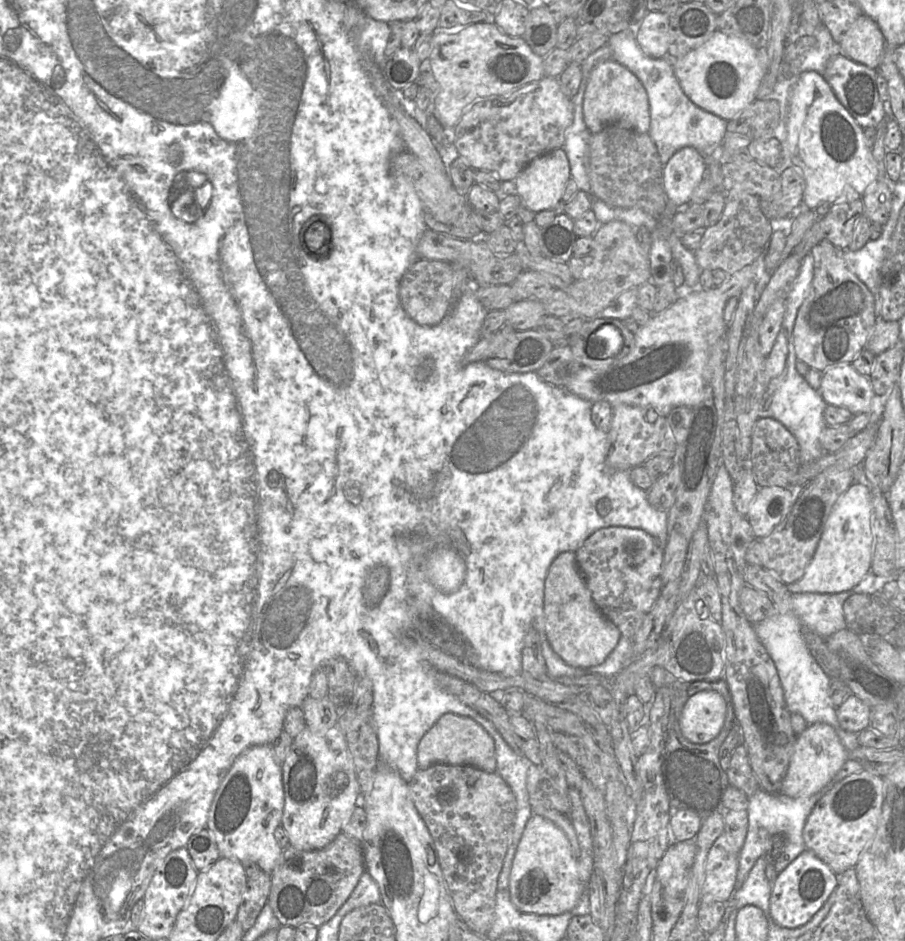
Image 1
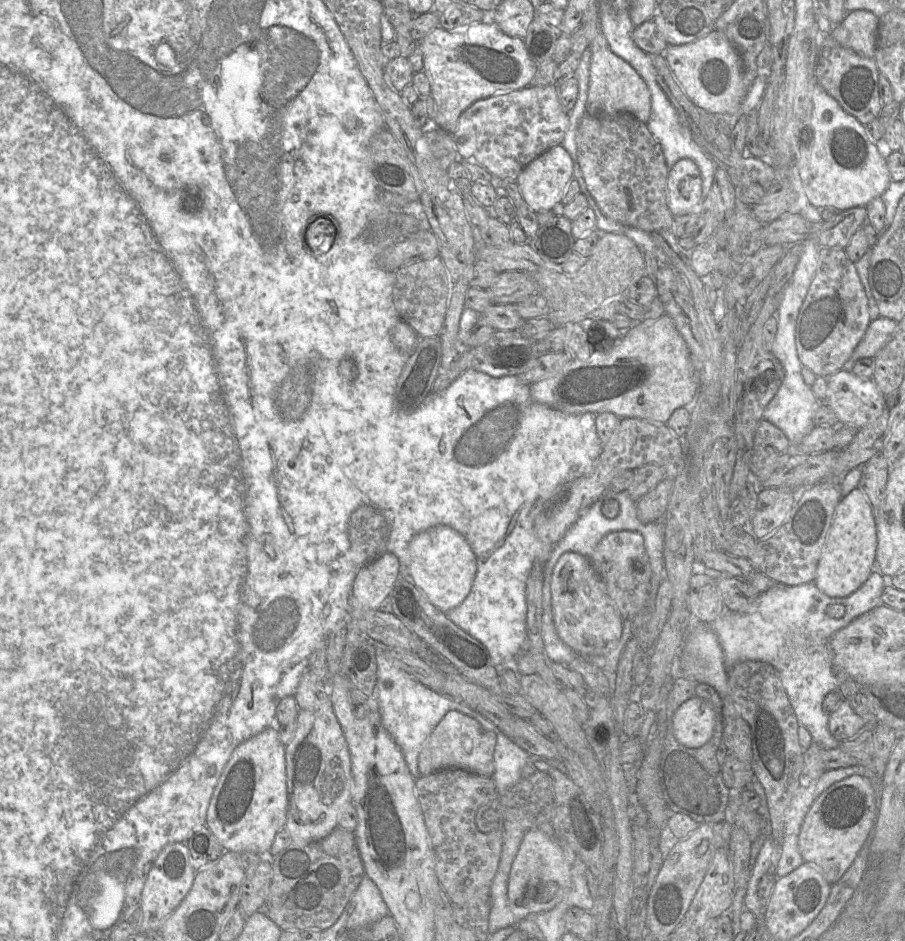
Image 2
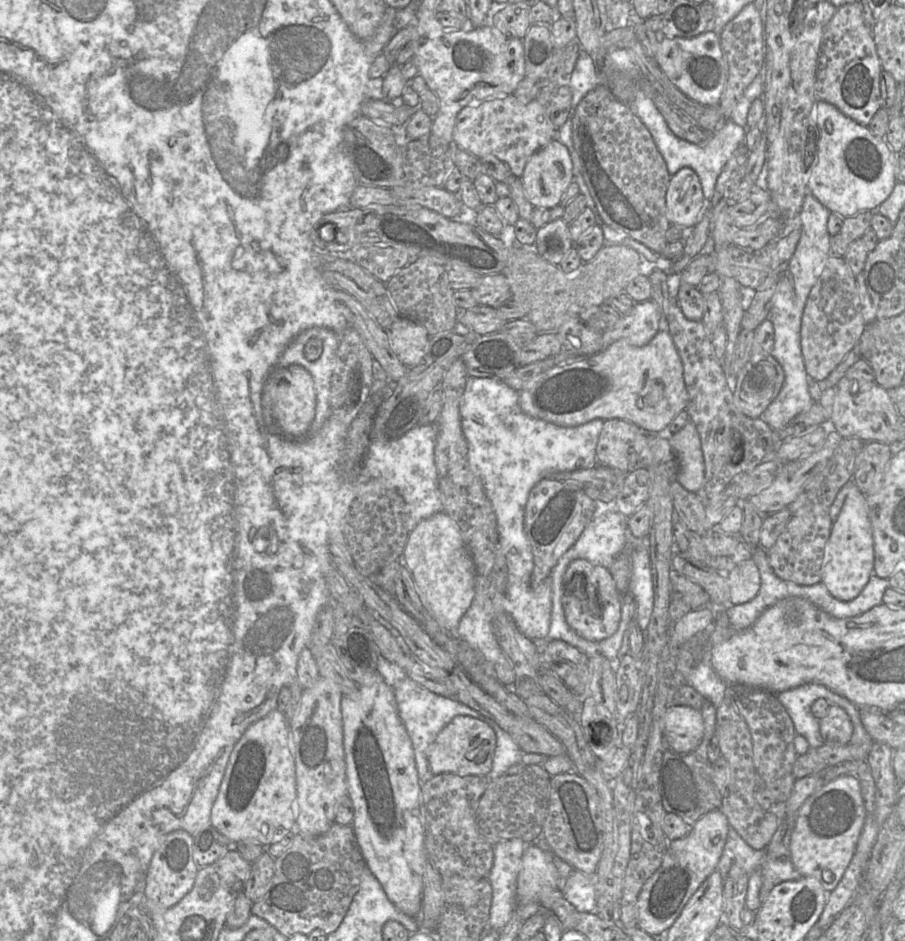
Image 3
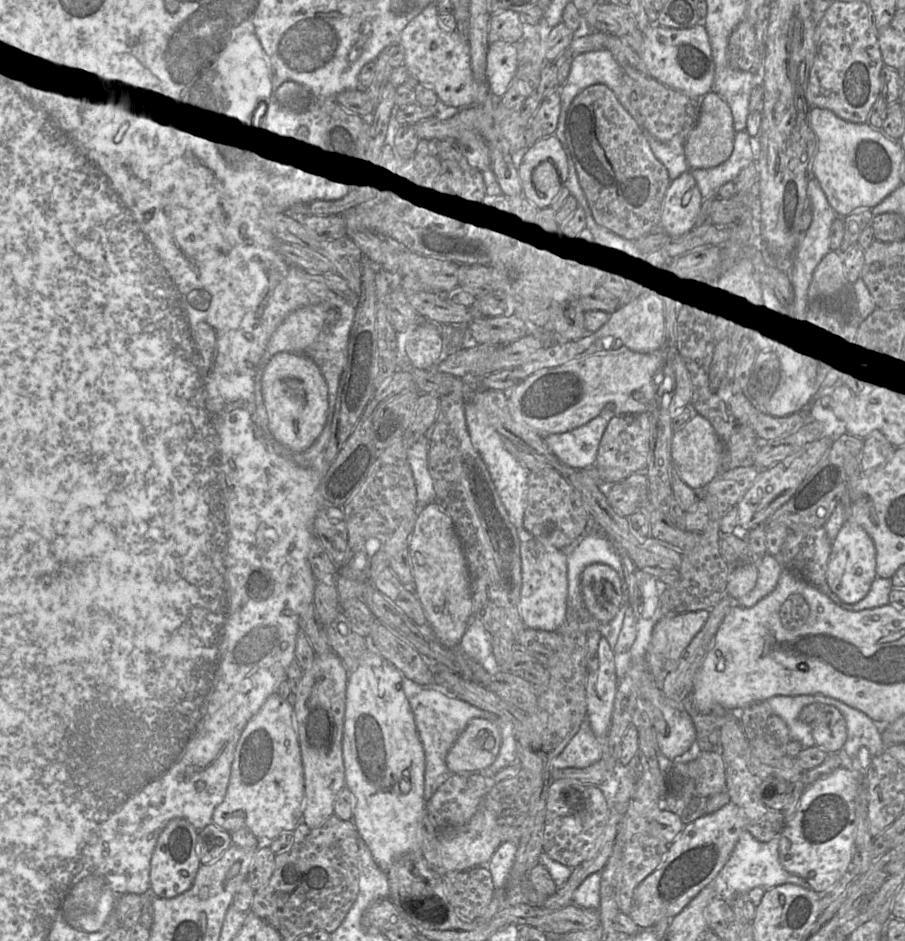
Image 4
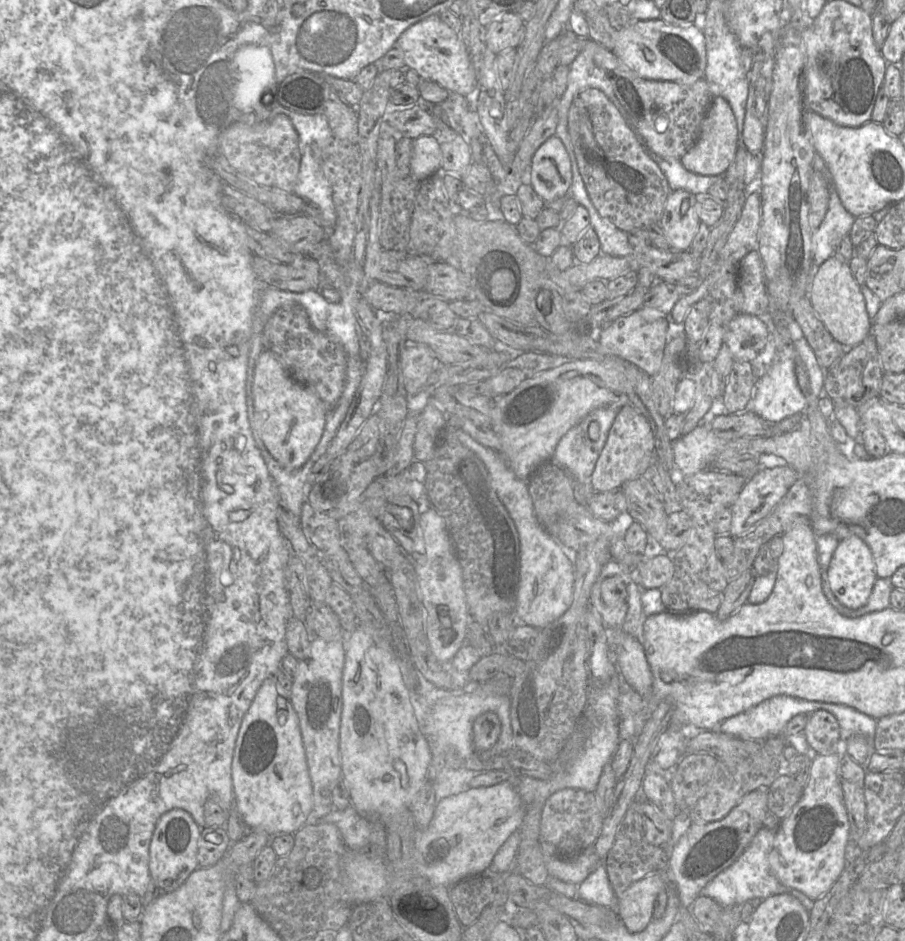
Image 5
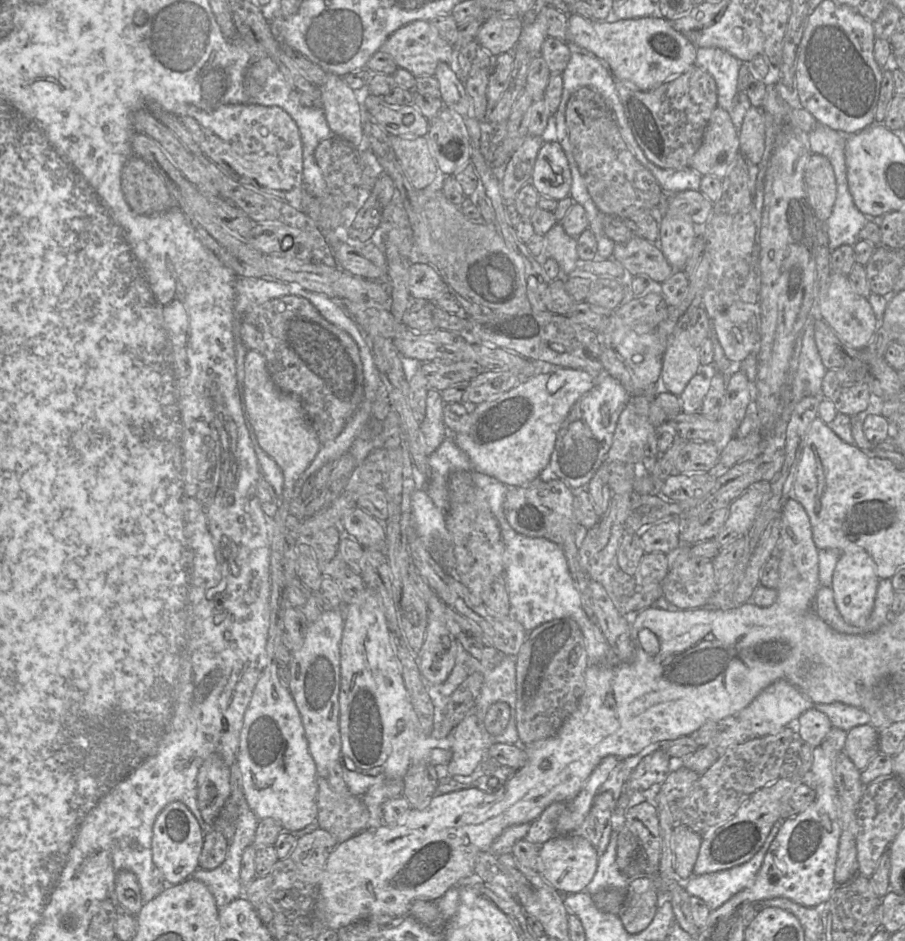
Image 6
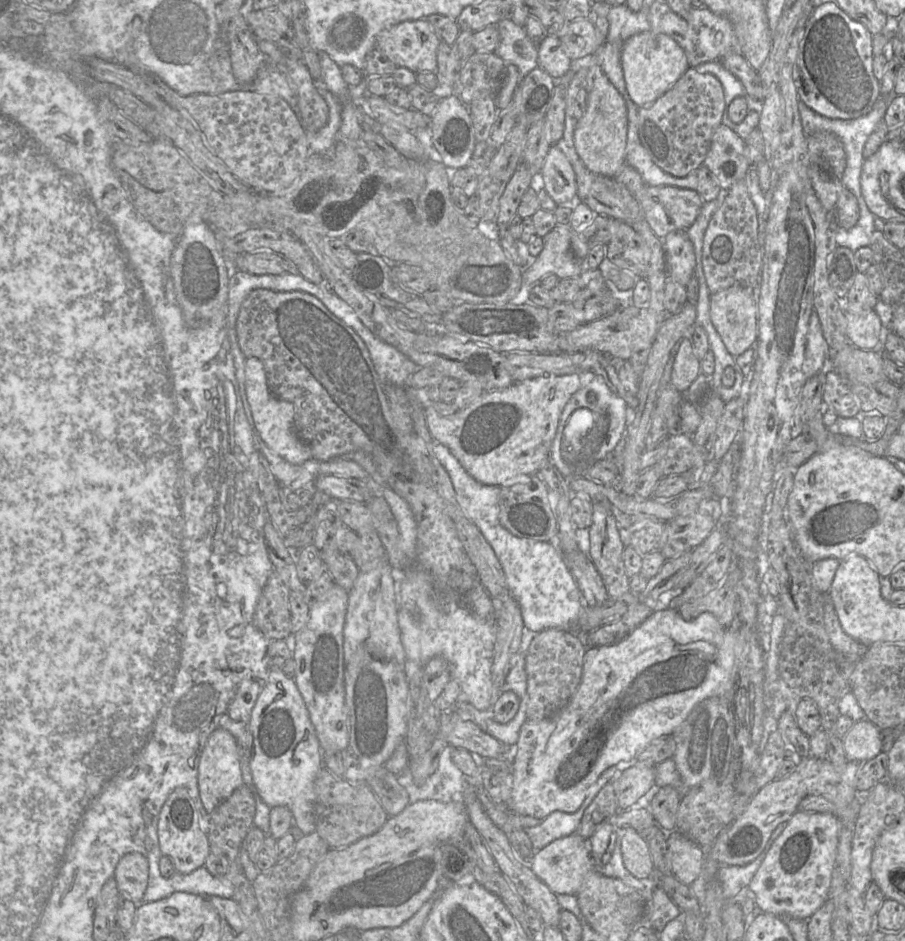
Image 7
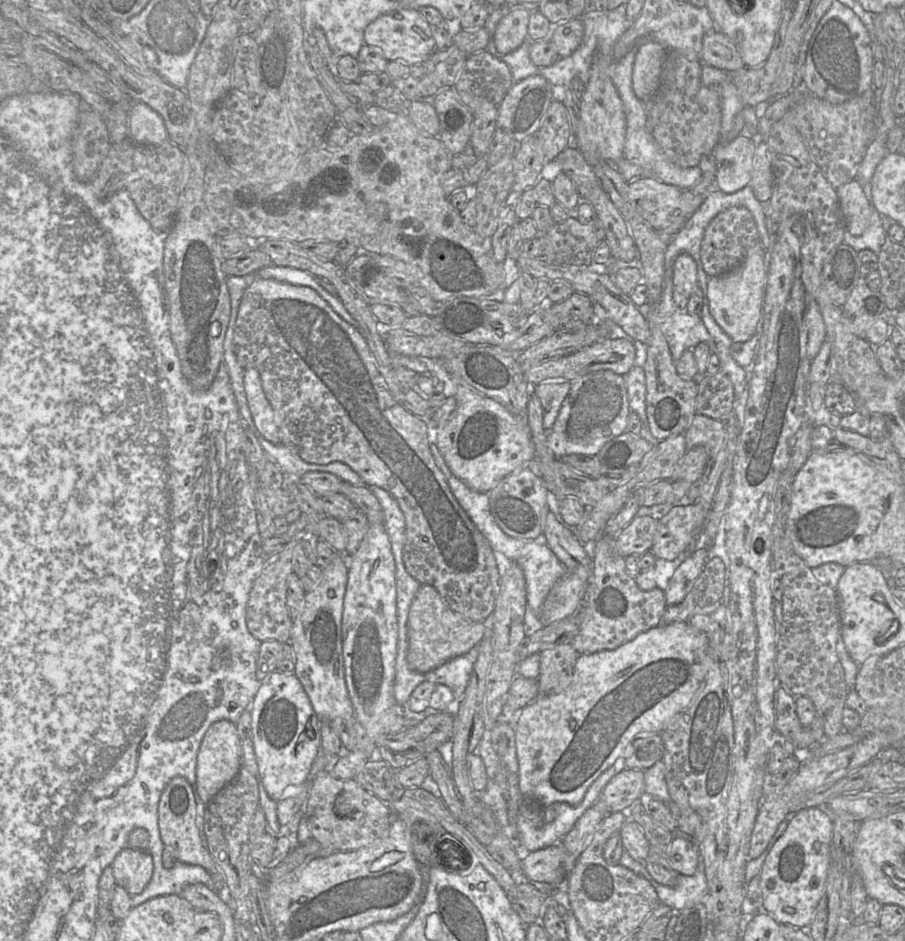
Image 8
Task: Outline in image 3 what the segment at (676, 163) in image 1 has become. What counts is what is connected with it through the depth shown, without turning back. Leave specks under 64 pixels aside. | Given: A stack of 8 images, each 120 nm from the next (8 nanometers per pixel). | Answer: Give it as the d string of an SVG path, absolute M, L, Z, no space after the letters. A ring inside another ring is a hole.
M683 167L672 175L666 193L666 216L671 225L692 229L706 209L702 186L696 172Z

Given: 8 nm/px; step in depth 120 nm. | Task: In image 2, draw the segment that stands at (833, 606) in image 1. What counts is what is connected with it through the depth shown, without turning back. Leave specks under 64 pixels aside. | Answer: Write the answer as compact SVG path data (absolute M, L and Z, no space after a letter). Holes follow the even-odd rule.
M874 569L864 584L846 597L829 597L814 582L797 586L777 584L759 594L746 613L725 610L709 627L718 636L727 669L747 660L772 665L782 680L799 725L807 728L813 742L824 749L838 748L842 741L830 733L830 714L822 707L826 695L838 690L829 642L837 631L881 604L884 587L885 577L878 569ZM831 604L845 606L843 617L836 619L826 614Z

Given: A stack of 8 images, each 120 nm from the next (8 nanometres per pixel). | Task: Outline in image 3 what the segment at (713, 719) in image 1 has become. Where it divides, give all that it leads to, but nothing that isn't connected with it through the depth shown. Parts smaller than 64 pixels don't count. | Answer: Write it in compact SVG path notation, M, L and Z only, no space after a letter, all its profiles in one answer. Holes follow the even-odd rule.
M669 706L664 715L665 746L677 753L698 748L704 736L701 711L690 706Z

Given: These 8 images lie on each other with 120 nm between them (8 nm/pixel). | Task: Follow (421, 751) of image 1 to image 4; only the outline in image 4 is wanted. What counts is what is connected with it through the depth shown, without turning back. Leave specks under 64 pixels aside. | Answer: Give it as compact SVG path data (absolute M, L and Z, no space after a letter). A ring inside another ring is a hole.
M474 718L457 738L446 756L450 772L480 772L496 759L501 746L499 728L492 722Z

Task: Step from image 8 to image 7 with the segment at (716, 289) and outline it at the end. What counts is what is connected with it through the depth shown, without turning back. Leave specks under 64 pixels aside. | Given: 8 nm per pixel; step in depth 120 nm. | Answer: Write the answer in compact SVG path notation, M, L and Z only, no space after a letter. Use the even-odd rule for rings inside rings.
M741 285L710 295L710 319L720 335L726 349L733 357L738 357L757 342L758 309L757 290Z

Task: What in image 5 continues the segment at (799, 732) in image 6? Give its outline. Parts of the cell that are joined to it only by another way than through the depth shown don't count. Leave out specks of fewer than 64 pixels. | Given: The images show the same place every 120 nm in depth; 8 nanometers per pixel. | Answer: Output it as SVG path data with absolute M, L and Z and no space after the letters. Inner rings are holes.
M816 710L809 714L803 733L813 754L830 755L843 752L839 723L826 710Z

